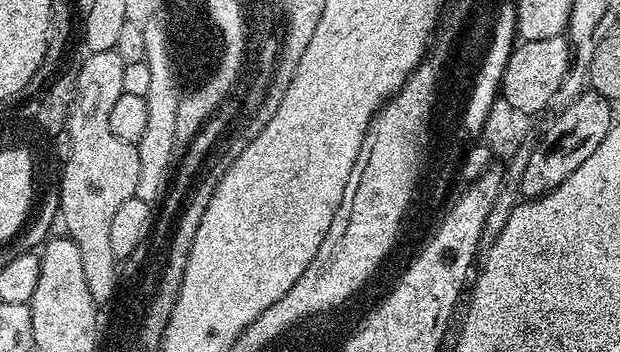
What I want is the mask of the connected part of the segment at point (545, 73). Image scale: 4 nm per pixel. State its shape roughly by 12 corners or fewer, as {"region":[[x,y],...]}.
{"region":[[564,34],[521,41],[506,64],[503,101],[551,107],[572,66]]}

